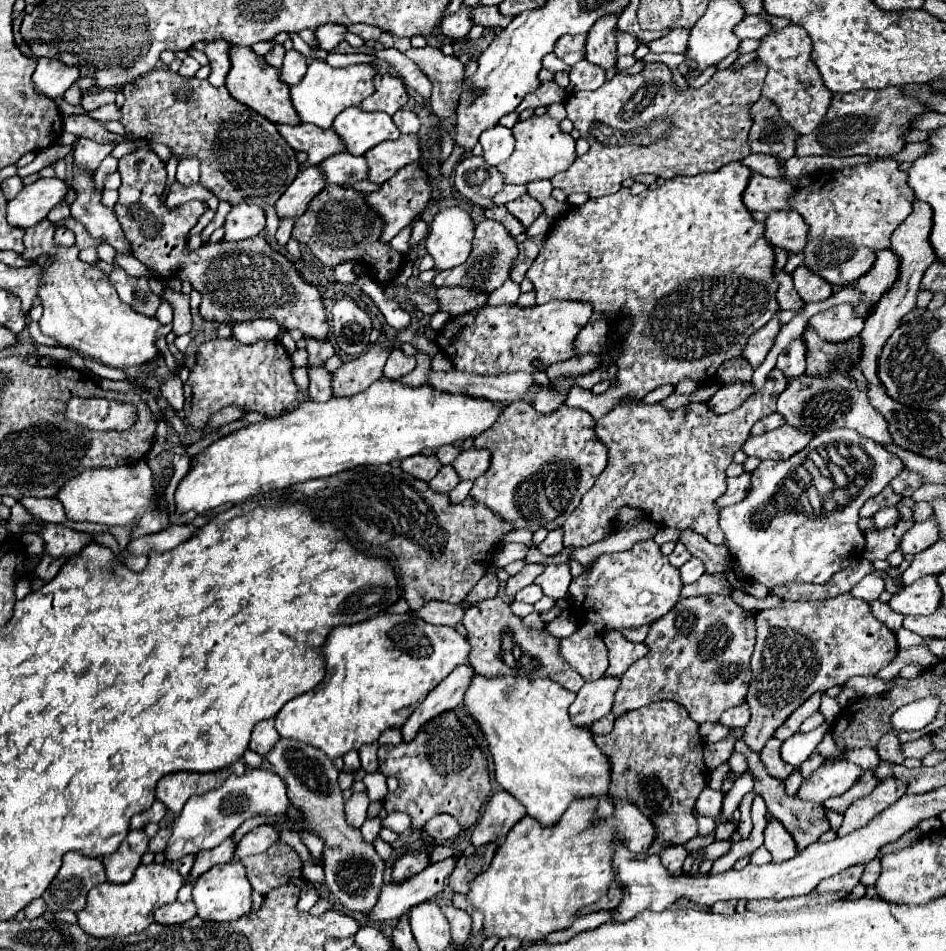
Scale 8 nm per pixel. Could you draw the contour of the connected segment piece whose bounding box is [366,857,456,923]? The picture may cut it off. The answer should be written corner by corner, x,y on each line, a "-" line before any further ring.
444,859
440,863
428,865
424,871
400,881
384,883
374,909
366,915
368,921
394,921
404,915
410,907
432,899
444,887
444,879
452,873
456,859

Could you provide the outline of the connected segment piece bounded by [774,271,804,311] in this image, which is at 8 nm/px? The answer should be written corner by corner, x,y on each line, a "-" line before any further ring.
784,271
774,273
774,277
776,277
778,285
780,285
780,289
776,293
776,299
780,303
780,309
790,309
790,311
802,309
804,307
804,301
796,295
796,289
792,285
792,277
788,273
784,273

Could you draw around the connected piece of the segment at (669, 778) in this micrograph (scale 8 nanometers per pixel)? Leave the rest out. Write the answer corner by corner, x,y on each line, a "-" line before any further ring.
670,701
640,707
638,711
630,711
630,715
622,715
622,719
616,719
614,731
610,735
594,737
594,743
610,761
610,795
630,799
654,823
656,841
648,851
650,855
660,855
670,845
686,845
698,835
694,803
706,787
706,765
702,761
704,743
698,735
698,723
694,723
690,715
686,715
684,707
678,707
678,703

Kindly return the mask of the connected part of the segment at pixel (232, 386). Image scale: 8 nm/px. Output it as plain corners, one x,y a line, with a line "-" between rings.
212,339
198,347
196,365
184,383
184,417
194,431
202,431
210,415
228,405
238,405
246,411
258,411
268,417
278,417
298,397
298,385
292,379
292,361
280,341
258,341
244,345
236,339

